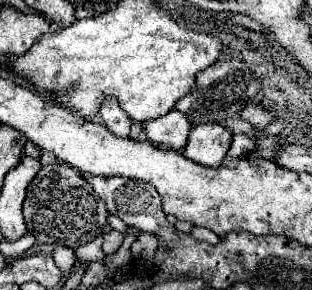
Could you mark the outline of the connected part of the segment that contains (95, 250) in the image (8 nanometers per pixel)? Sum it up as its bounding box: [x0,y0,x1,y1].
[75,236,105,262]

